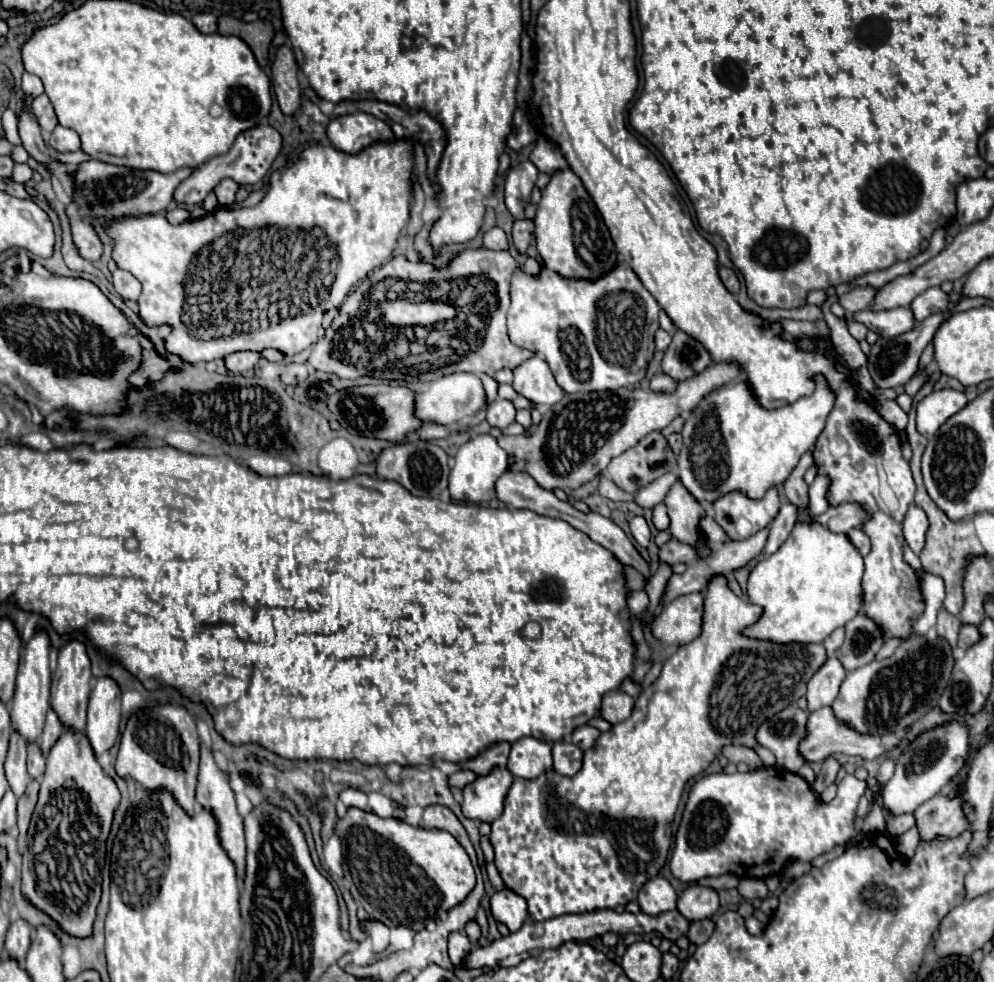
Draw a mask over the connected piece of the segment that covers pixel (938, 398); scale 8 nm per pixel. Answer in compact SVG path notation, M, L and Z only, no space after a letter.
M951 388L931 392L917 404L917 432L931 438L939 430L939 426L949 416L959 412L965 404L967 404L967 398L963 392L957 392Z

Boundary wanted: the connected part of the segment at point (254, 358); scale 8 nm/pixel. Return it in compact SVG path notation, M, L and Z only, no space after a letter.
M233 352L229 356L225 356L225 366L227 370L235 372L235 374L241 374L241 372L247 372L251 370L257 362L259 362L259 352Z

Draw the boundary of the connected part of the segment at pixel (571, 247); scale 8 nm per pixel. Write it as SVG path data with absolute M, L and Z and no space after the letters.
M555 170L549 184L541 190L541 200L535 210L535 238L537 250L553 272L567 278L587 278L595 280L609 272L617 262L613 240L597 206L593 204L589 192L585 190L581 178L571 170Z

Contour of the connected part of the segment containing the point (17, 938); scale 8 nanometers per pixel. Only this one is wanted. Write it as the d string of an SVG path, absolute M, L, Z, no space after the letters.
M19 918L11 924L11 928L7 932L5 950L9 952L9 956L13 956L13 960L23 964L25 956L29 952L29 944L31 944L31 926Z

